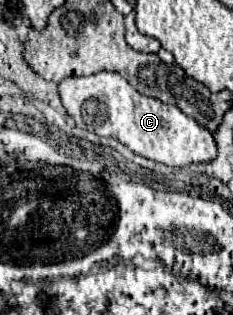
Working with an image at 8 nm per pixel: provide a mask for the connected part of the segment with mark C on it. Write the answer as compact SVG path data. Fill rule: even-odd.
M116 72L64 78L58 84L58 92L62 106L72 118L72 126L66 118L55 118L55 126L66 132L67 137L73 136L103 147L110 147L109 138L115 138L138 156L168 166L210 162L216 156L216 144L208 128L200 126L174 104L164 104L156 98L138 94Z

